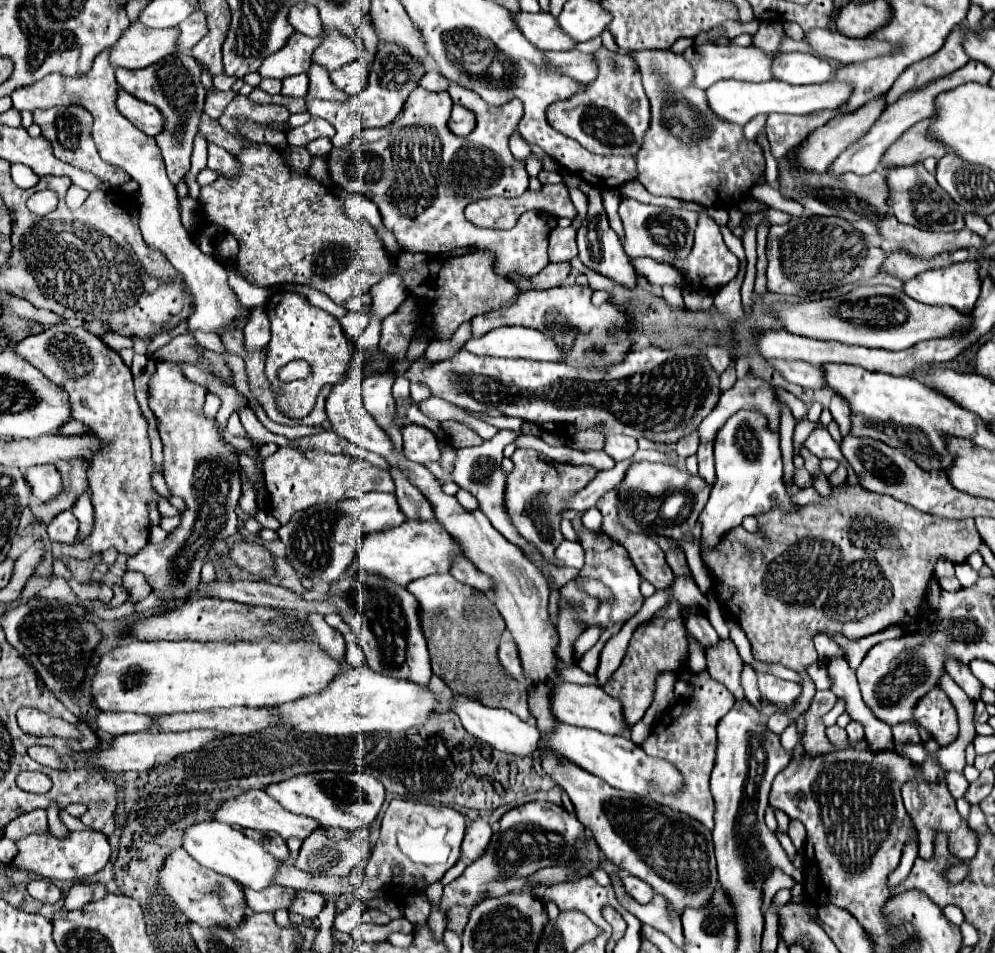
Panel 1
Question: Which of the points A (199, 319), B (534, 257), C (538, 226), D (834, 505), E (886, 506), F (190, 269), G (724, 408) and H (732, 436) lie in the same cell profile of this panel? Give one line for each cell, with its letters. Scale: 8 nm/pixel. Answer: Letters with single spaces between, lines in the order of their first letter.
A F
B C
D E
G
H

